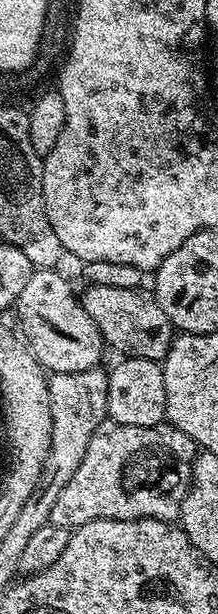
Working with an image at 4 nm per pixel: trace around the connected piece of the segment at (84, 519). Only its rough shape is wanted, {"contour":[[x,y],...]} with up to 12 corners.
{"contour":[[176,426],[93,432],[50,525],[174,523],[195,441]]}

